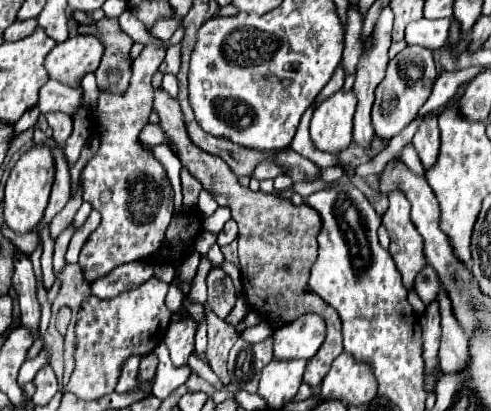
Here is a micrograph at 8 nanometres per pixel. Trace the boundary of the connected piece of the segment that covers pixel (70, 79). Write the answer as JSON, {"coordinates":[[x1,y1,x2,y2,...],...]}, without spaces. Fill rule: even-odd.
{"coordinates":[[78,34,68,38,66,42,56,44,46,56,48,76,62,84,76,86,88,72,98,68,102,52,104,46,96,36]]}

